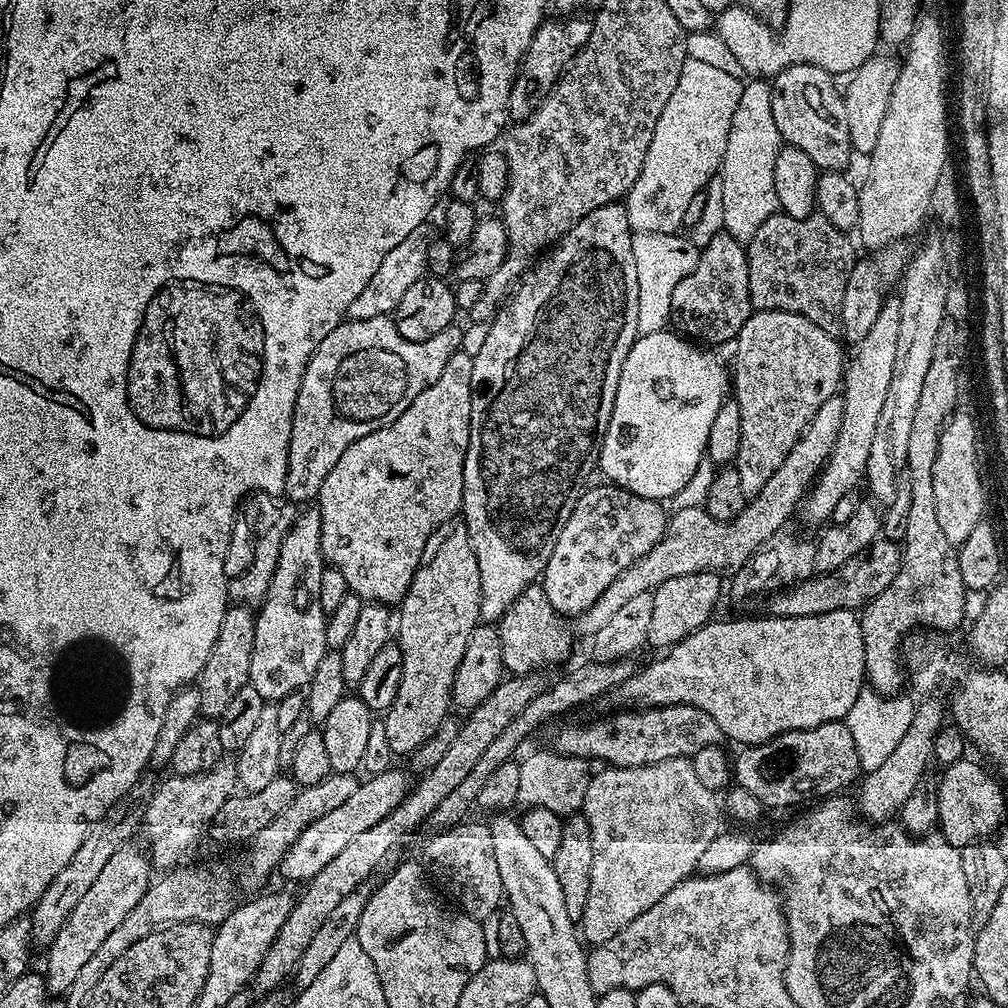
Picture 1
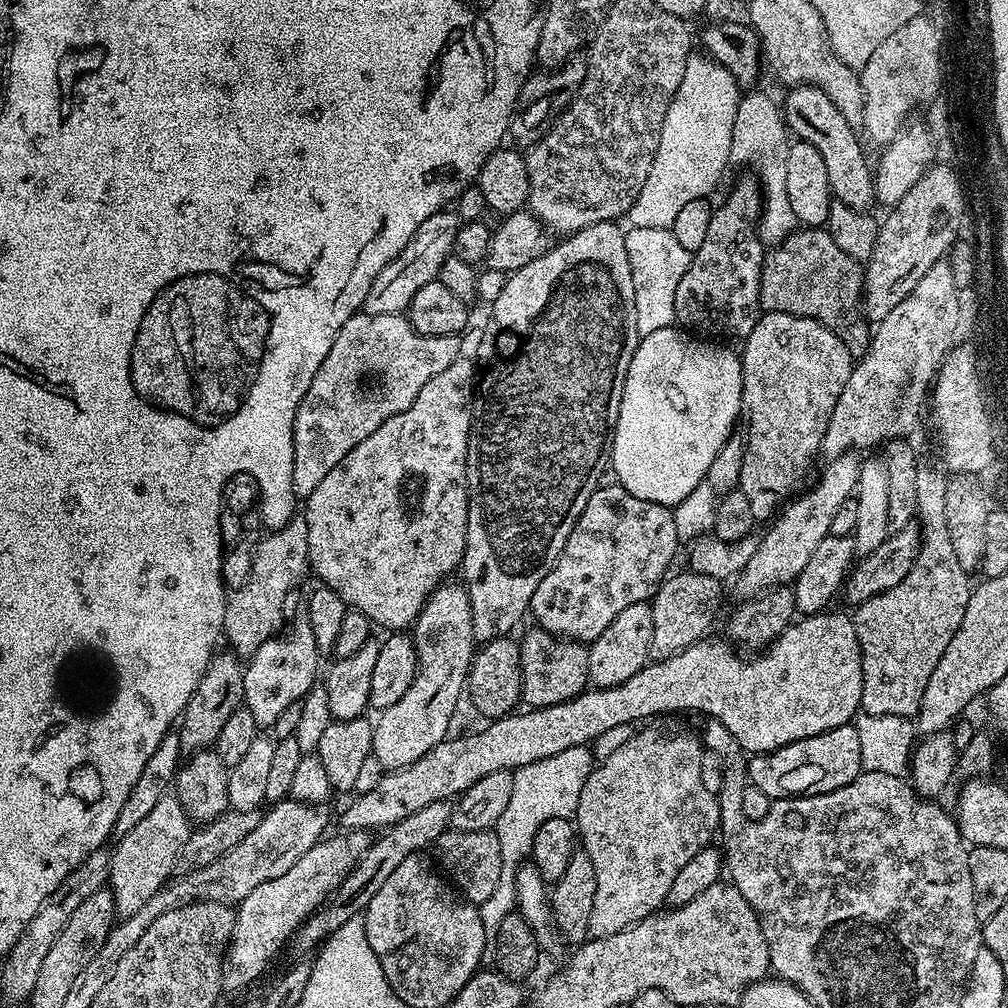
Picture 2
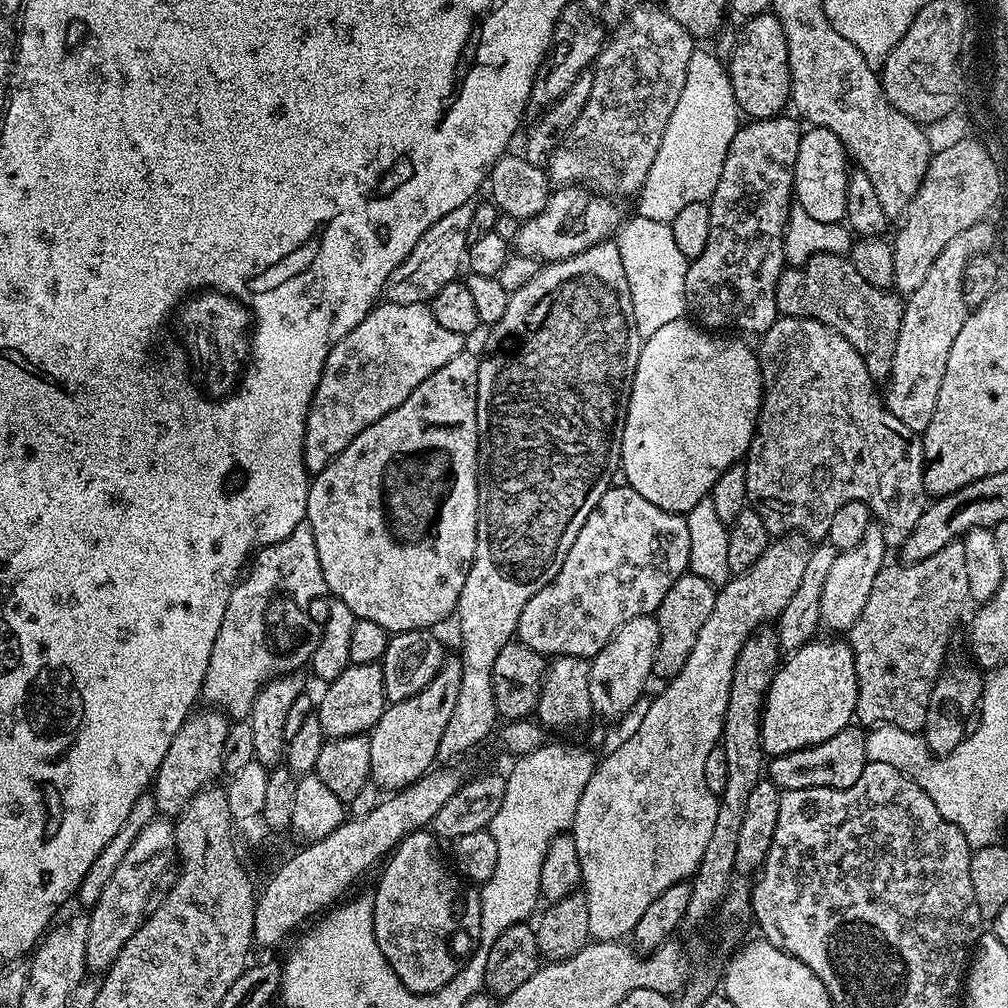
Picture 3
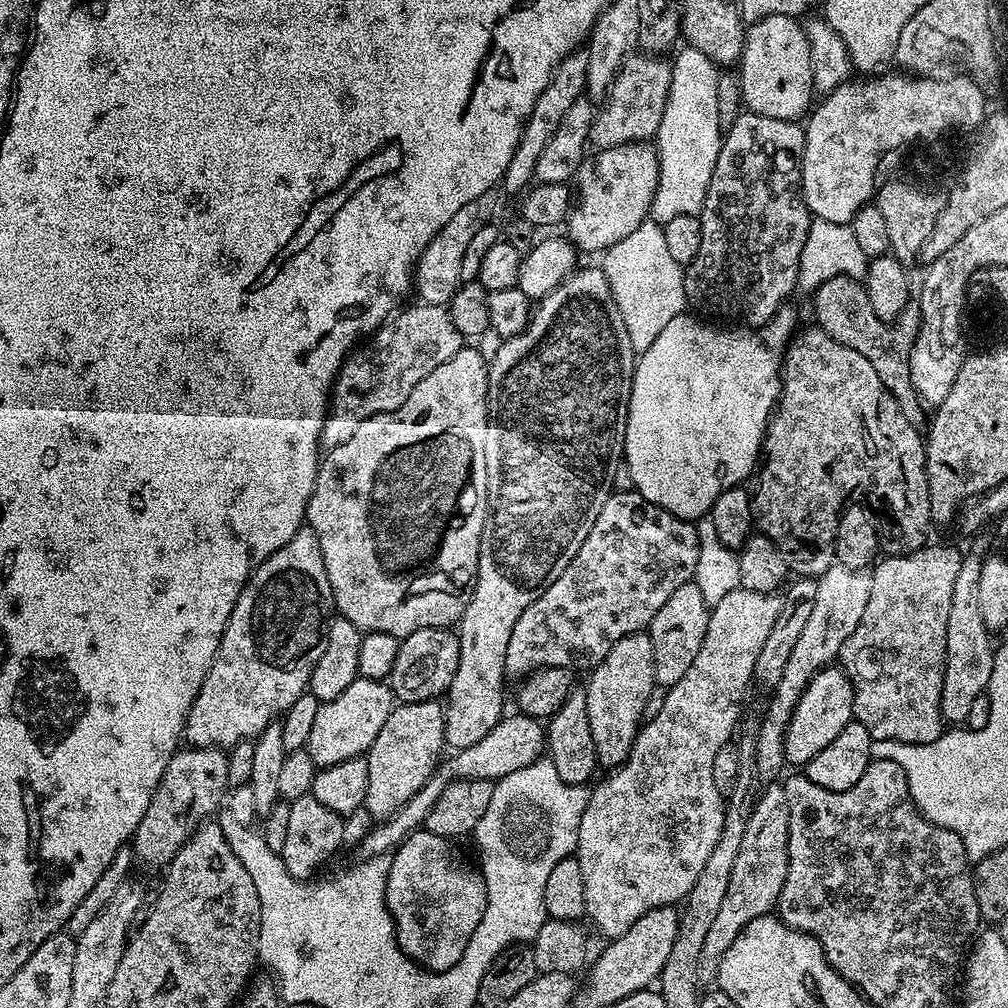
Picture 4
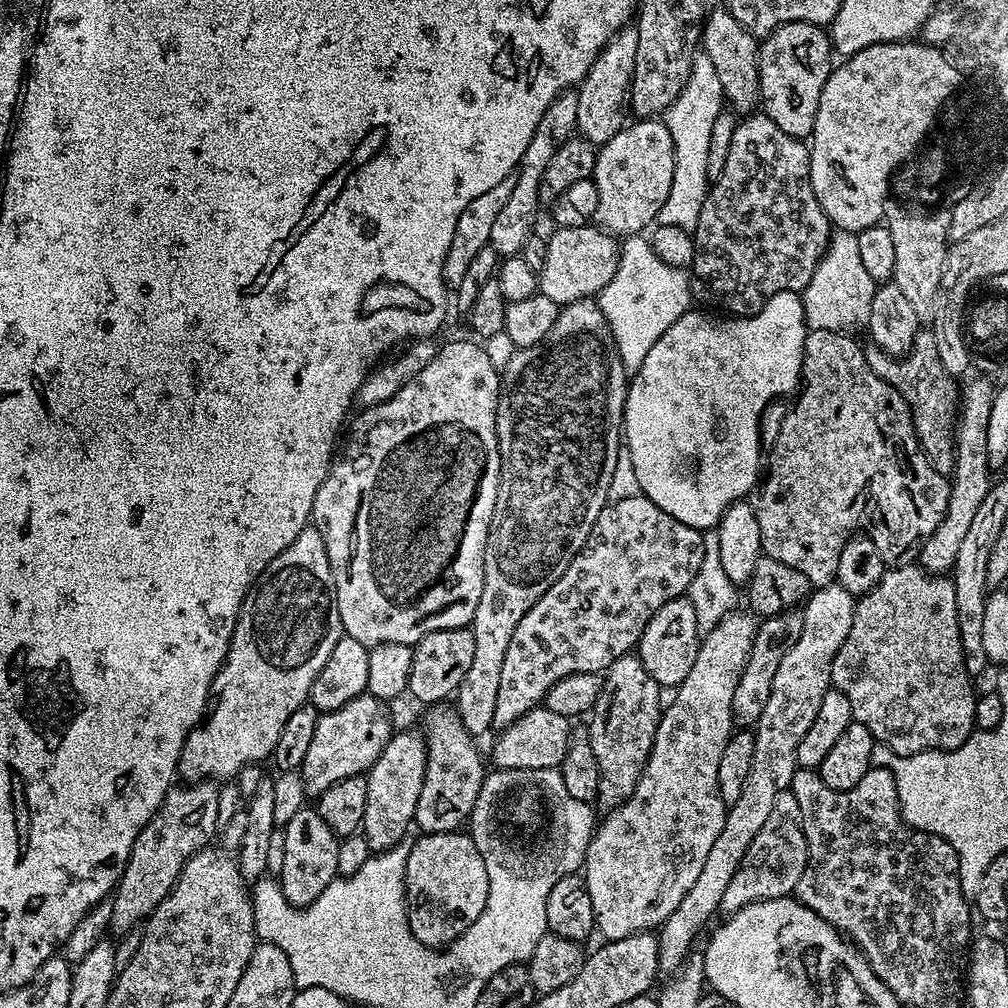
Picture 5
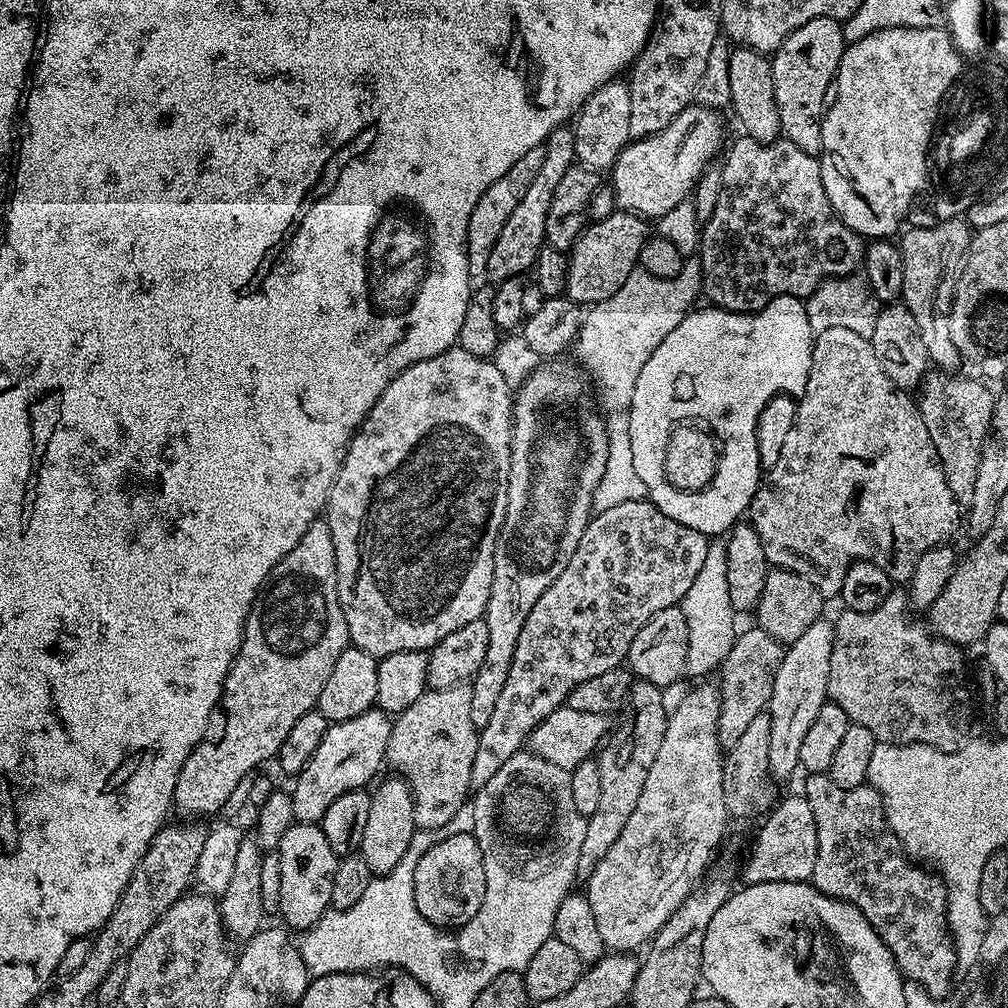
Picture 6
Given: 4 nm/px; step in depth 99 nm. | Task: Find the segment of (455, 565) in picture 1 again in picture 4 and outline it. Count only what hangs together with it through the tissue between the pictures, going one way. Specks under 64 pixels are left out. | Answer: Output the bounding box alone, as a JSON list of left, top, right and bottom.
[364,700,445,821]

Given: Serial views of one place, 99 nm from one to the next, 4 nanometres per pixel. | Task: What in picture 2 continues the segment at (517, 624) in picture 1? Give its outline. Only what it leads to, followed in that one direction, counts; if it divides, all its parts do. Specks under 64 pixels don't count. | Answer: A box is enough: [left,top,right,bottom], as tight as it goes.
[518,626,590,708]

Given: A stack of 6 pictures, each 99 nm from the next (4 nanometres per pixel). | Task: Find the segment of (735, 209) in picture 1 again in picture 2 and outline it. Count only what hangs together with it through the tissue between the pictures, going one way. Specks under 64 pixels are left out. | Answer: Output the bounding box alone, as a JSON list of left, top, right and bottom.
[730,90,798,246]

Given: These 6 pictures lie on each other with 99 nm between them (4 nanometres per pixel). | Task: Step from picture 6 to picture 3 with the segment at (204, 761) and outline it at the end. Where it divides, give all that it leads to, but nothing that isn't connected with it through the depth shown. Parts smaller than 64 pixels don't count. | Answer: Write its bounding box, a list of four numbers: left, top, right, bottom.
[202,518,328,718]

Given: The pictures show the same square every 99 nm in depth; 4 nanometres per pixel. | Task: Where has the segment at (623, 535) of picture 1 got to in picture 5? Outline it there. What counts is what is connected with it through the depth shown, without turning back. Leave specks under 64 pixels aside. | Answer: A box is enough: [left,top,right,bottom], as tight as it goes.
[492,494,704,728]

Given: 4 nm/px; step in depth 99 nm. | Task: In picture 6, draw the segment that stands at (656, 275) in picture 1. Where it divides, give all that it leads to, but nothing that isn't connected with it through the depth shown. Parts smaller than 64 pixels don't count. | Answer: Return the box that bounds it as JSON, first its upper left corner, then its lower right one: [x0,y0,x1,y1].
[574,258,703,413]

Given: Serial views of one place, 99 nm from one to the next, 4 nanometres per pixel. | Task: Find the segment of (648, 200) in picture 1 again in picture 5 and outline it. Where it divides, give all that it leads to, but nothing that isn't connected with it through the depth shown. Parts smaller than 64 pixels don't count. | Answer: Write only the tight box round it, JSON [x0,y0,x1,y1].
[655,54,725,230]

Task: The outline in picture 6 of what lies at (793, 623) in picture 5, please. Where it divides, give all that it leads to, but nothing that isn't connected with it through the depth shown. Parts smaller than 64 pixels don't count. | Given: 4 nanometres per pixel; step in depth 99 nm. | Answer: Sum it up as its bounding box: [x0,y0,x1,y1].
[718,626,785,750]

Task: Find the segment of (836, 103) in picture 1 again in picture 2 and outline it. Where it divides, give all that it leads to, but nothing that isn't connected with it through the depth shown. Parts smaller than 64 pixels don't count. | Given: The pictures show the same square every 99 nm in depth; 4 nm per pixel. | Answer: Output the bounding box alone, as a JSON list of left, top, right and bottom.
[782,84,877,212]

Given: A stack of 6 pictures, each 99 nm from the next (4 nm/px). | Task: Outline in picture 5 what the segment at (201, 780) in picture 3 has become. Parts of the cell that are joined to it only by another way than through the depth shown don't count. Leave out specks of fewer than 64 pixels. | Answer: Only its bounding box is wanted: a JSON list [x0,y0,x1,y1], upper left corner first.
[110,782,222,934]

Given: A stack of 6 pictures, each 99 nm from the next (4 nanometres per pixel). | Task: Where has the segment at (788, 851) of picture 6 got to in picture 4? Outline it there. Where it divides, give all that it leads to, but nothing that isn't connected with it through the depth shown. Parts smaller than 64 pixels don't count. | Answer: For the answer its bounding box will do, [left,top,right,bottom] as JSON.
[700,782,790,986]

